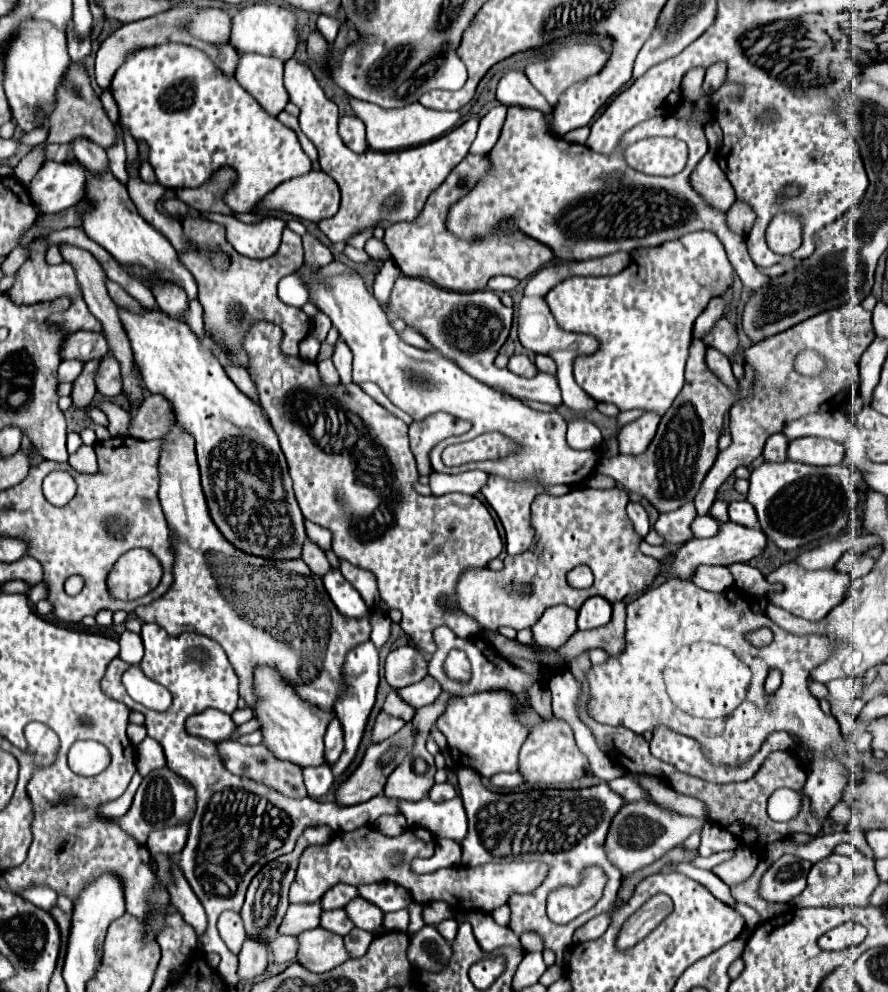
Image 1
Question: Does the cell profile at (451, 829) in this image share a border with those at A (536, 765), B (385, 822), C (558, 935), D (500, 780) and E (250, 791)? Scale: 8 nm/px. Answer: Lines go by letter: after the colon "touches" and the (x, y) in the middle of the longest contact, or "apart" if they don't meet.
A: apart
B: touches (404, 818)
C: touches (466, 816)
D: apart
E: touches (397, 807)

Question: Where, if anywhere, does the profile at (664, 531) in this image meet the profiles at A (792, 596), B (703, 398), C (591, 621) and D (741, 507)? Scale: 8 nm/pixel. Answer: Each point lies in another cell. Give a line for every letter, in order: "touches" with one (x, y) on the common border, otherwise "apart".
A: apart
B: touches (677, 508)
C: apart
D: apart

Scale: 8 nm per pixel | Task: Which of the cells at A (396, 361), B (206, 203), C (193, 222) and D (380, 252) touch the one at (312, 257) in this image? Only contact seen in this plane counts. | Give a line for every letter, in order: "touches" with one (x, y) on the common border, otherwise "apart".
A: touches (310, 266)
B: apart
C: touches (304, 254)
D: apart

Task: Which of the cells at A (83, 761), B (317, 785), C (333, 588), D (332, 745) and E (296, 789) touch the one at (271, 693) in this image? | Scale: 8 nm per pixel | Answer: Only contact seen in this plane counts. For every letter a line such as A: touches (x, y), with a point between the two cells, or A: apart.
A: apart
B: touches (313, 766)
C: apart
D: touches (323, 740)
E: touches (280, 758)

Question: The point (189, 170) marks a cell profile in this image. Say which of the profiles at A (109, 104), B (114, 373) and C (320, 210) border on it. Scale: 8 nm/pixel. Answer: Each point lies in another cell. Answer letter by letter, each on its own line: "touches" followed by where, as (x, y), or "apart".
A: touches (115, 102)
B: apart
C: touches (278, 186)

